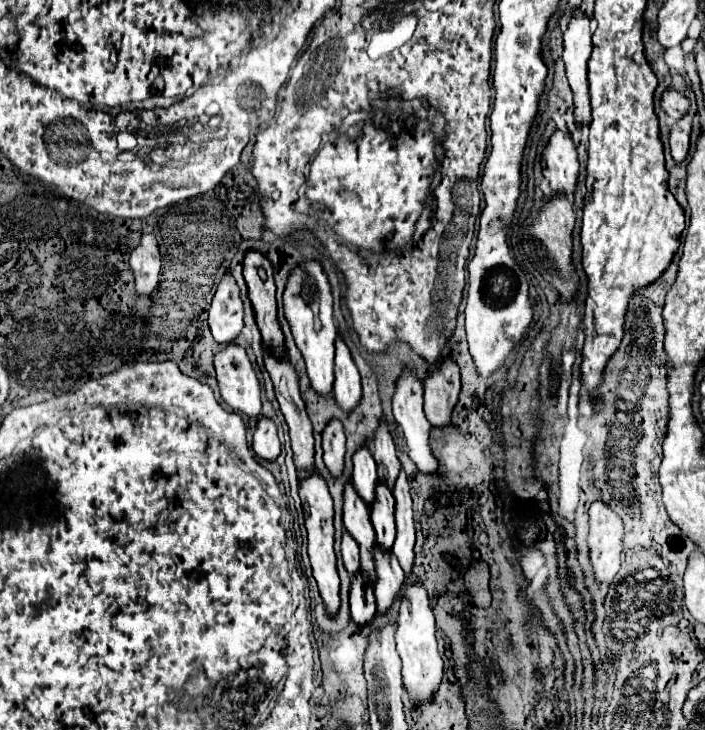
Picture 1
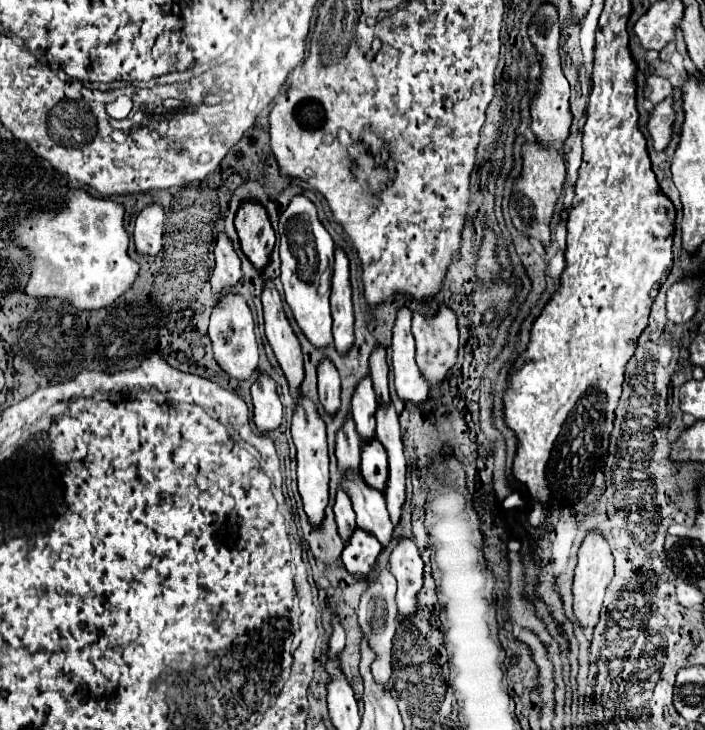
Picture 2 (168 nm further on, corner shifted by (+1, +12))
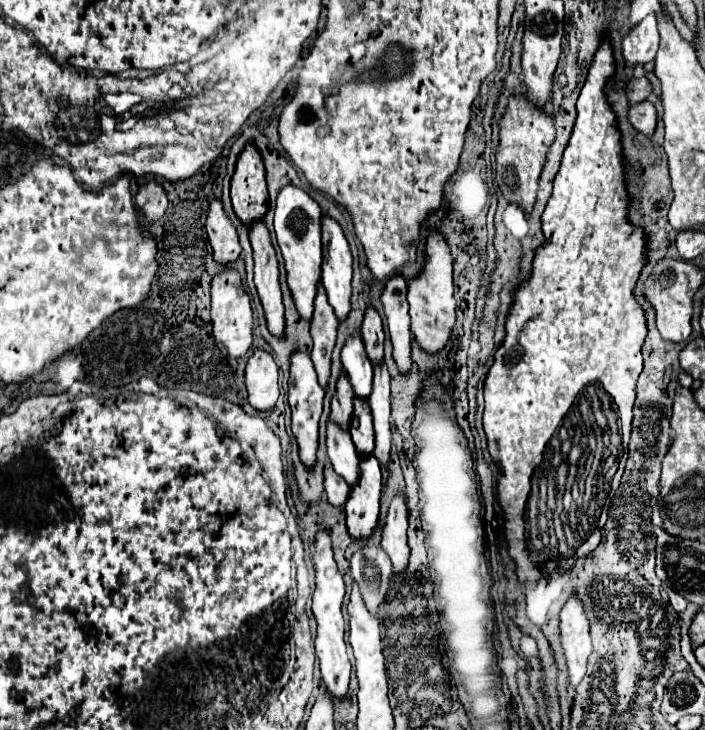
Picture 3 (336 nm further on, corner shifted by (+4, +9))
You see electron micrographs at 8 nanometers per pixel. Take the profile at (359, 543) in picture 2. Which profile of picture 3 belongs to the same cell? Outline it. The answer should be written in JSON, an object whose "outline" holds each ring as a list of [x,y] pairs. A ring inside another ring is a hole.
{"outline":[[[375,457],[361,461],[361,479],[357,487],[351,489],[345,505],[345,523],[351,539],[371,539],[377,519],[379,519],[379,501],[381,501],[381,469]]]}

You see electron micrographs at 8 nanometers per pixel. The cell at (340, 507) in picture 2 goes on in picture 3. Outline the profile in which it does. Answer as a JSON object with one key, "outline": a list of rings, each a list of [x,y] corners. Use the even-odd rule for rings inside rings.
{"outline":[[[331,465],[325,467],[325,495],[327,495],[327,501],[337,507],[337,509],[343,509],[345,503],[347,503],[347,493],[349,493],[349,487],[343,479],[339,479],[339,475],[331,469]]]}

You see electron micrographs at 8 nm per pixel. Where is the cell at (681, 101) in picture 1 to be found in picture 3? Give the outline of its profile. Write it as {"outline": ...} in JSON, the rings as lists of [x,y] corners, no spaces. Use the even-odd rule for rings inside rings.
{"outline":[[[647,77],[631,79],[631,81],[629,81],[627,97],[629,97],[629,103],[631,103],[631,105],[635,105],[635,101],[637,101],[637,103],[645,101],[651,93],[653,93],[653,85],[651,85],[651,81],[649,81]]]}

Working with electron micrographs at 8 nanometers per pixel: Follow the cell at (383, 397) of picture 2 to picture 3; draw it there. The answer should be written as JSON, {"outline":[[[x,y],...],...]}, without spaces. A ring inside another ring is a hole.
{"outline":[[[367,307],[367,311],[365,311],[361,337],[363,337],[363,343],[365,343],[365,351],[371,357],[371,365],[383,363],[383,327],[381,327],[381,317],[371,307]]]}

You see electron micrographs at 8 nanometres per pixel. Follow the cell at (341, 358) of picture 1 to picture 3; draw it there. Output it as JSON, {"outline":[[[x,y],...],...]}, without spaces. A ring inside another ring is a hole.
{"outline":[[[323,217],[323,287],[327,299],[343,321],[351,313],[351,251],[341,227]]]}

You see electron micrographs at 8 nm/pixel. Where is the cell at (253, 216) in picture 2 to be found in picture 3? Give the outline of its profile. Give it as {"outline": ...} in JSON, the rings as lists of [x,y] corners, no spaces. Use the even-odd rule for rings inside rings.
{"outline":[[[247,145],[239,155],[237,171],[231,179],[231,201],[237,219],[251,227],[255,219],[263,219],[267,213],[267,185],[265,169],[259,151],[253,145]]]}

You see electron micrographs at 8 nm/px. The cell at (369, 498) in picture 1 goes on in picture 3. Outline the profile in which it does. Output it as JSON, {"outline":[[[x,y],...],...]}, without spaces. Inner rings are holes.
{"outline":[[[351,337],[341,353],[341,363],[347,371],[347,377],[351,379],[351,387],[353,387],[353,395],[357,399],[367,401],[371,395],[371,375],[373,375],[373,367],[371,361],[367,359],[365,347],[361,337]]]}

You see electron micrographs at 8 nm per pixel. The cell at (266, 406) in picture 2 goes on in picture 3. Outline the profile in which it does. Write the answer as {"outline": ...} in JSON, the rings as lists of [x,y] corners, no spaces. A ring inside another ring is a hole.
{"outline":[[[255,351],[245,367],[245,385],[249,391],[249,403],[257,411],[271,411],[279,399],[277,365],[265,351]]]}

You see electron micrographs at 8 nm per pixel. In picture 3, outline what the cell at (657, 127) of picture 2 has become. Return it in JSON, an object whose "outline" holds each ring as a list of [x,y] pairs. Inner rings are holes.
{"outline":[[[643,101],[643,103],[635,105],[635,107],[631,107],[629,109],[629,121],[637,131],[651,137],[655,133],[655,123],[657,123],[655,105],[651,101]]]}

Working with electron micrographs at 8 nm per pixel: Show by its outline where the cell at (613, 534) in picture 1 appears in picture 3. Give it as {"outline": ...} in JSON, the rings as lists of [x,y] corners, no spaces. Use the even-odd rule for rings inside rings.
{"outline":[[[571,595],[561,609],[561,643],[567,655],[569,667],[569,683],[577,687],[577,683],[585,675],[587,657],[591,655],[591,621],[587,617],[585,605],[579,595]]]}

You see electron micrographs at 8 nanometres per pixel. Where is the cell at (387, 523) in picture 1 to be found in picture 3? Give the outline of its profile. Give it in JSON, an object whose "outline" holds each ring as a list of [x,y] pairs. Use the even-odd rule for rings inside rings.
{"outline":[[[355,399],[353,405],[355,405],[355,411],[353,411],[353,417],[351,417],[349,433],[351,433],[353,443],[357,447],[357,455],[359,457],[373,455],[375,433],[373,433],[373,421],[371,421],[369,405],[363,403],[363,401],[359,401],[359,399]]]}

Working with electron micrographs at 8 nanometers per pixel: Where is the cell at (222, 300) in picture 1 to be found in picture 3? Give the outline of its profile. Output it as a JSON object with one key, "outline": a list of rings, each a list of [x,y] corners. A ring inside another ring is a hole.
{"outline":[[[213,201],[209,205],[209,217],[205,223],[205,231],[209,237],[209,243],[213,247],[213,259],[227,267],[231,263],[235,263],[241,255],[241,247],[239,247],[239,237],[235,227],[231,225],[229,217],[223,211],[221,201]]]}

